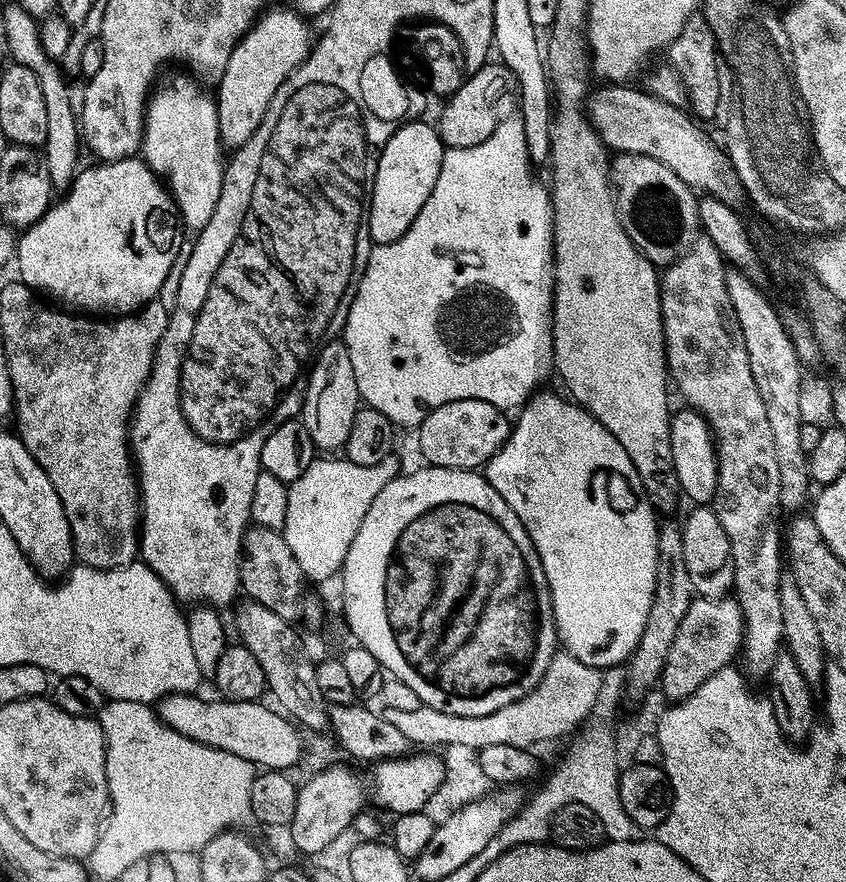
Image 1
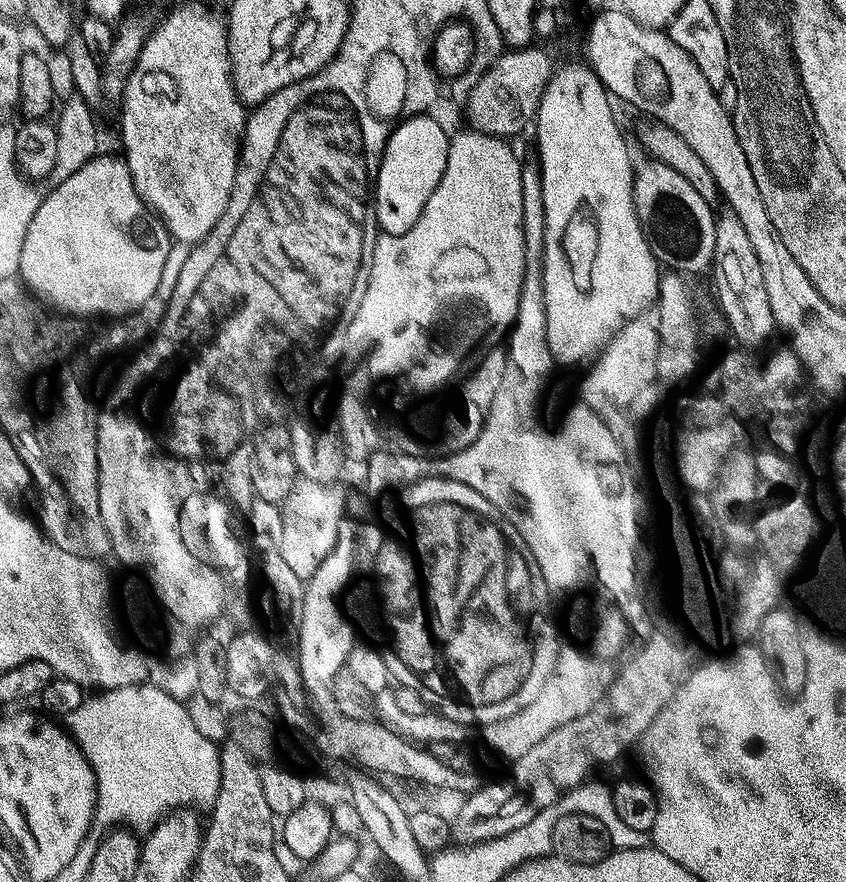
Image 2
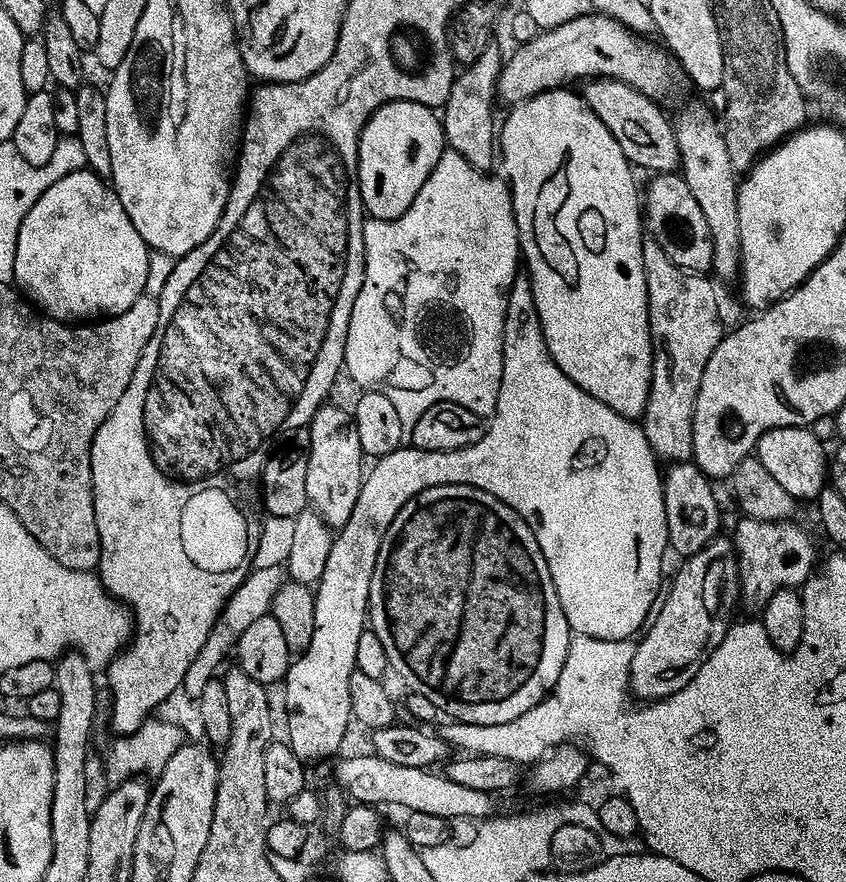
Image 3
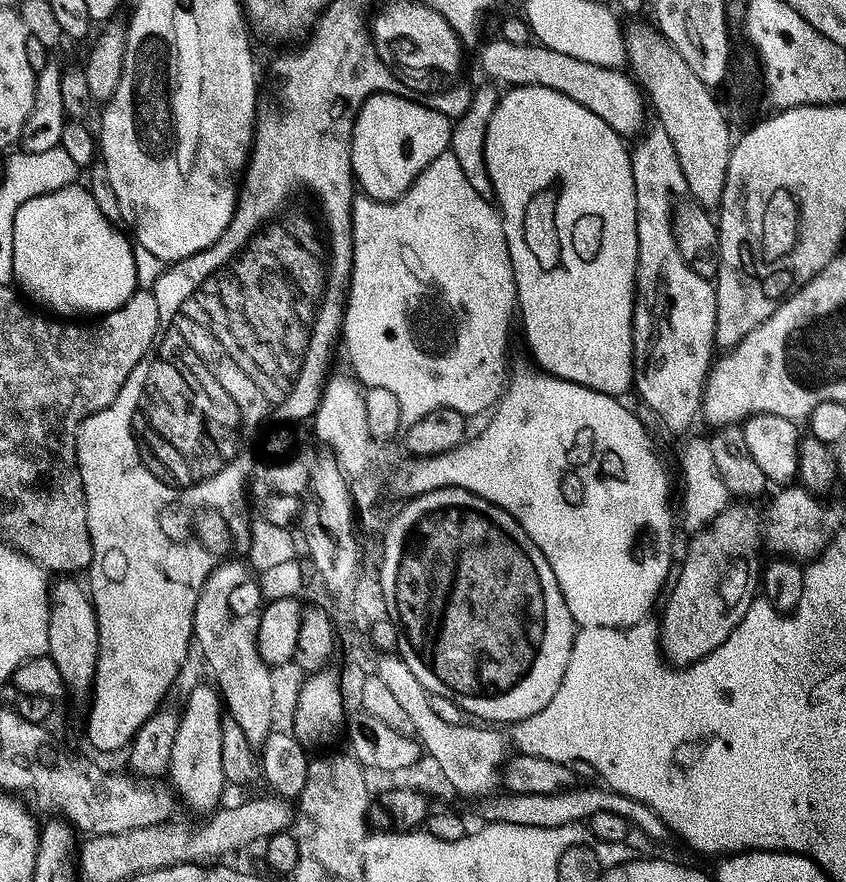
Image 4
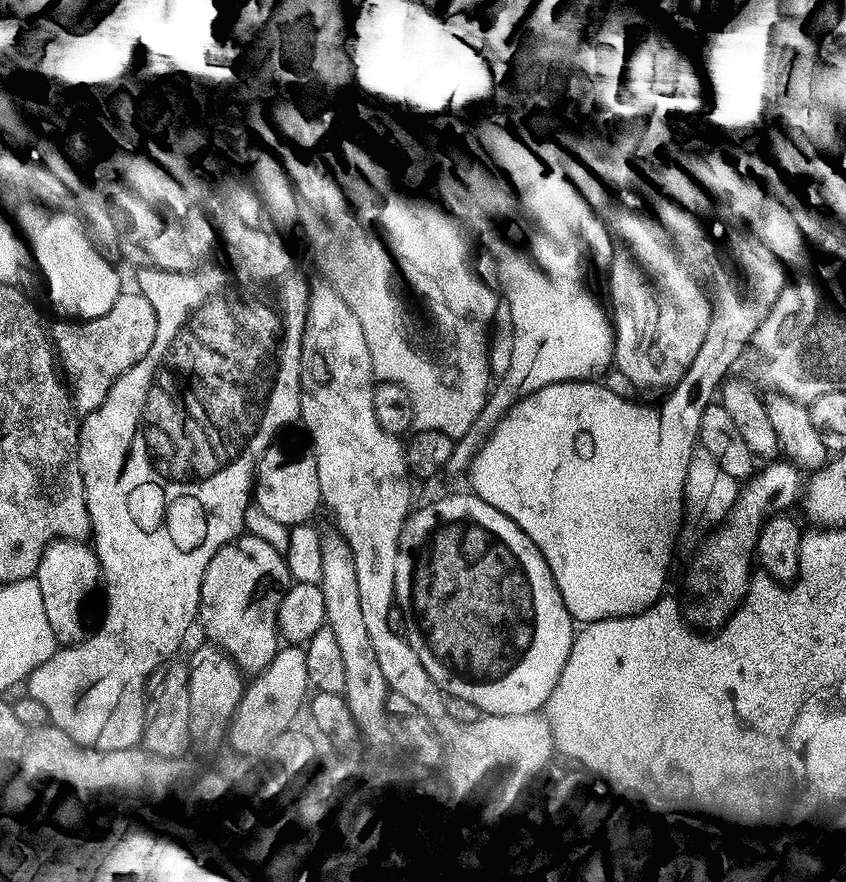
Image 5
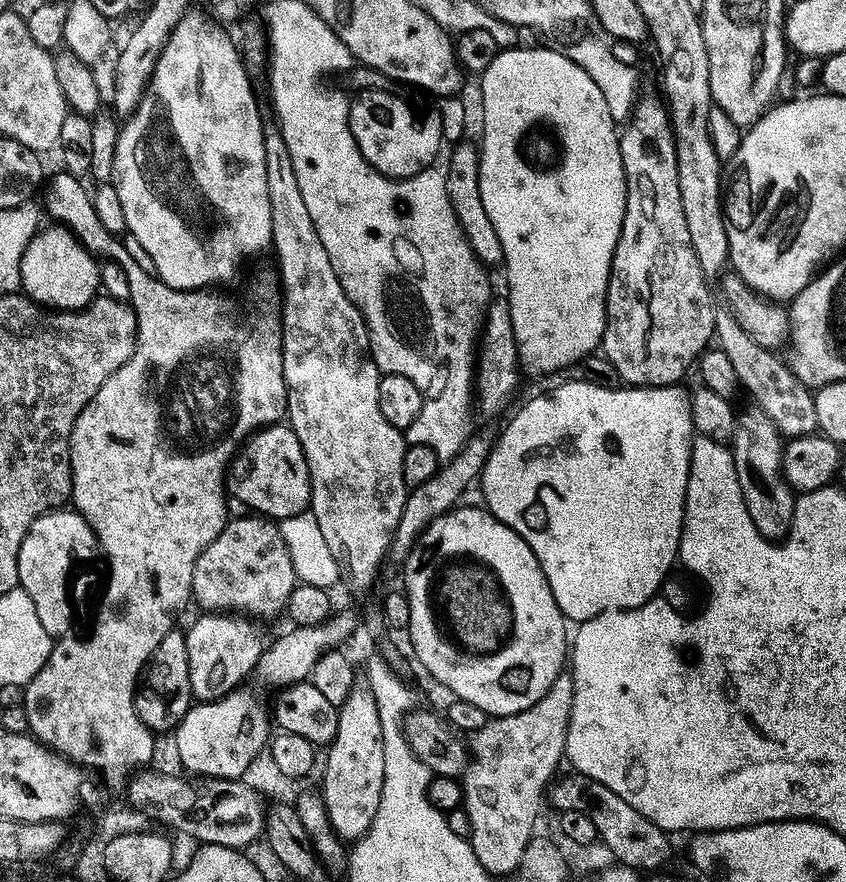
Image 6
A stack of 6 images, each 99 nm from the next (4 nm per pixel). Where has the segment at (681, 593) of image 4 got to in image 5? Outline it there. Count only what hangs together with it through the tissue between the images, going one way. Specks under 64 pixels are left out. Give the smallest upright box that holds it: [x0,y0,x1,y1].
[682,458,806,630]

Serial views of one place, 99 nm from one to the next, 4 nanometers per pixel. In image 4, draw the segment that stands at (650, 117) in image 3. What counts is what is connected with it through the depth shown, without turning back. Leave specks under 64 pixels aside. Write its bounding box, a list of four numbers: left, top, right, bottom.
[480,38,645,138]

